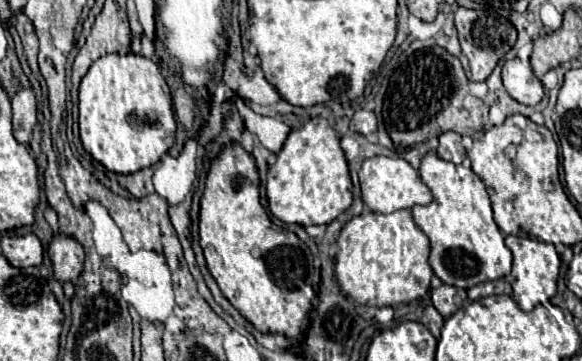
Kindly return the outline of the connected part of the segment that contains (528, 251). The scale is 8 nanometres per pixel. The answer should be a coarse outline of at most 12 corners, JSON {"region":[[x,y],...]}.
{"region":[[507,236],[513,300],[525,312],[553,305],[561,260],[555,246]]}

